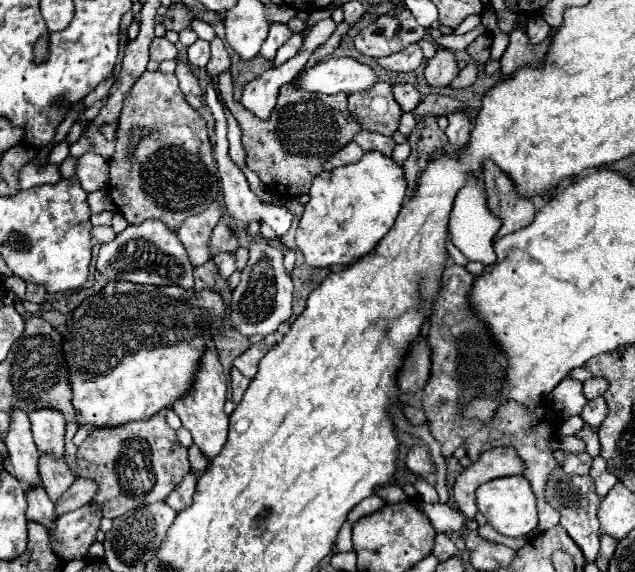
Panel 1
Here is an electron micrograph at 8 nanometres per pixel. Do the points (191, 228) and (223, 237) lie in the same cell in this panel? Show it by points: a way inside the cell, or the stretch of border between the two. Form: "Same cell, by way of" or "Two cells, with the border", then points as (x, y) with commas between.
Two cells, with the border (212, 259), (209, 256), (208, 249), (209, 234), (212, 234), (214, 227), (217, 225), (217, 222), (222, 220)

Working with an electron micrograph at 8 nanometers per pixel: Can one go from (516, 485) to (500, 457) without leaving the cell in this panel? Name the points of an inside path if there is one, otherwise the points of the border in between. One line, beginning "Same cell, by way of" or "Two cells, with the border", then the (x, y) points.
Two cells, with the border (479, 511), (478, 506), (476, 505), (476, 489), (478, 489), (480, 485), (483, 485), (484, 483), (491, 481), (492, 479), (522, 474)

